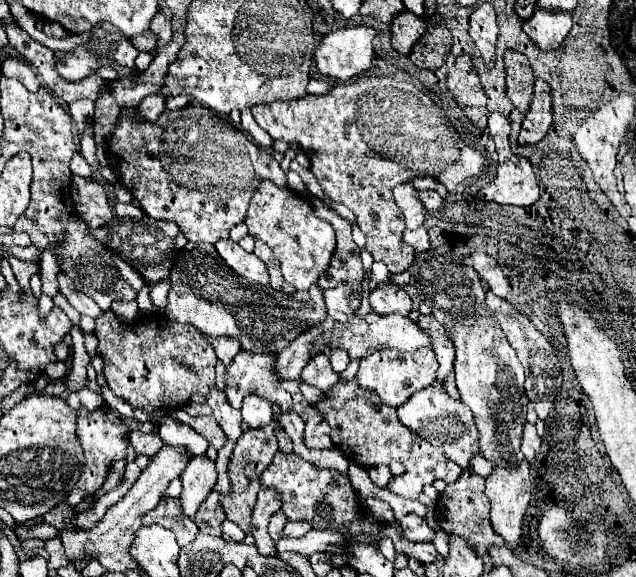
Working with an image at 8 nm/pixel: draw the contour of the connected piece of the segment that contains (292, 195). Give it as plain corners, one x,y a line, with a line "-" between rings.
261,180
255,188
245,216
249,236
265,242
281,264
283,278
297,290
309,290
317,284
319,274
329,266
335,250
335,232
329,222
315,216
315,210
305,202
295,190
273,184
271,180

